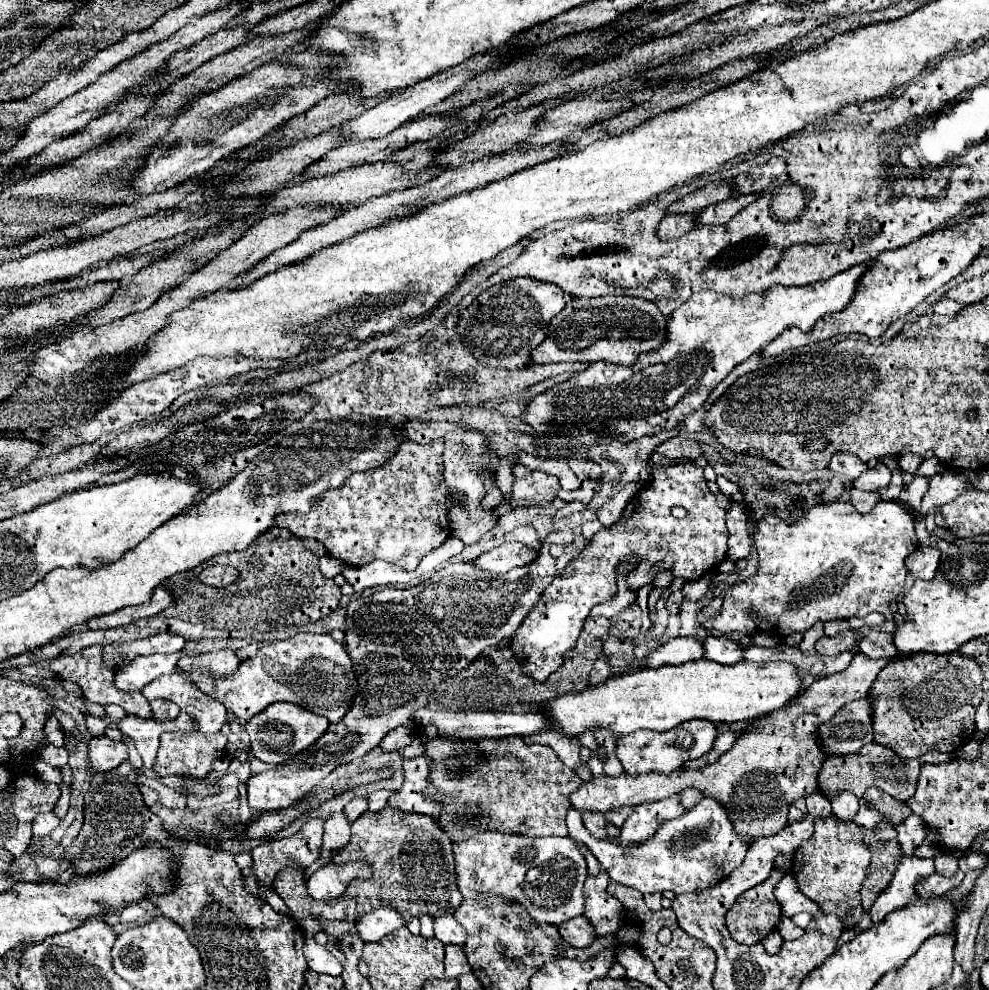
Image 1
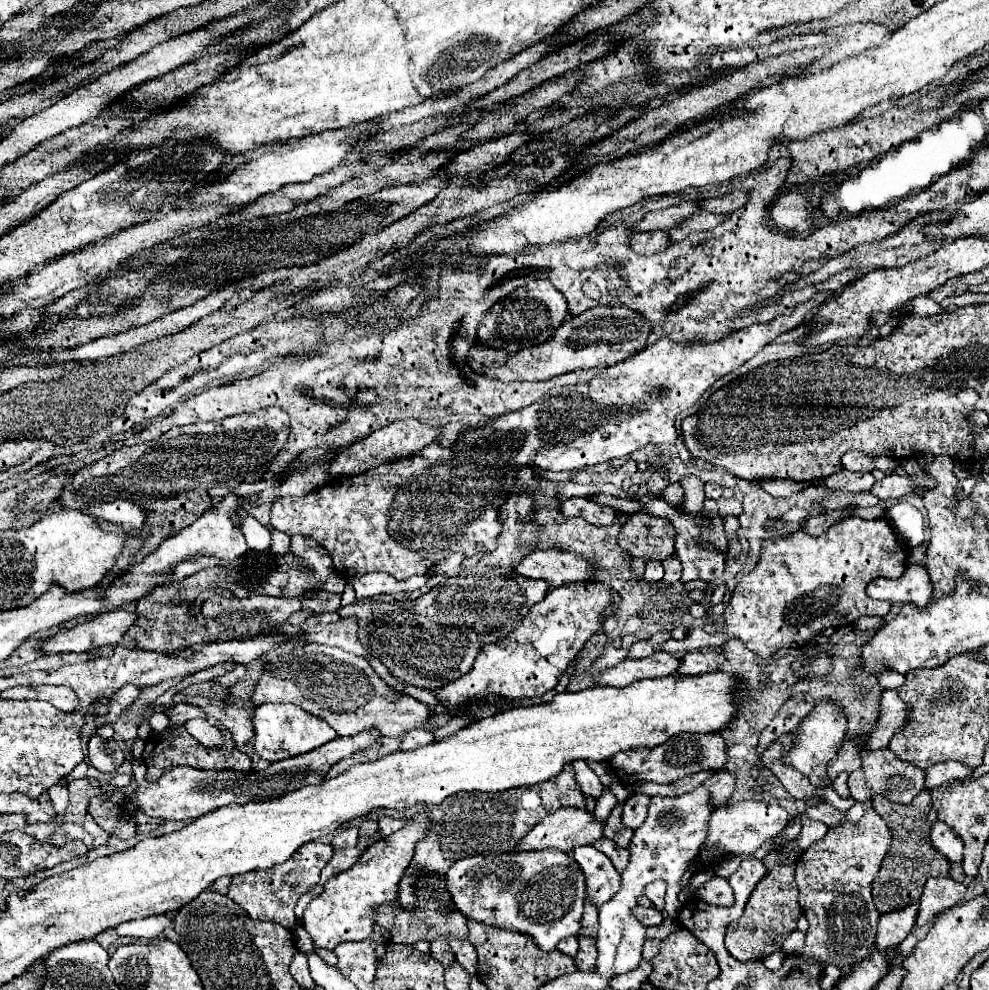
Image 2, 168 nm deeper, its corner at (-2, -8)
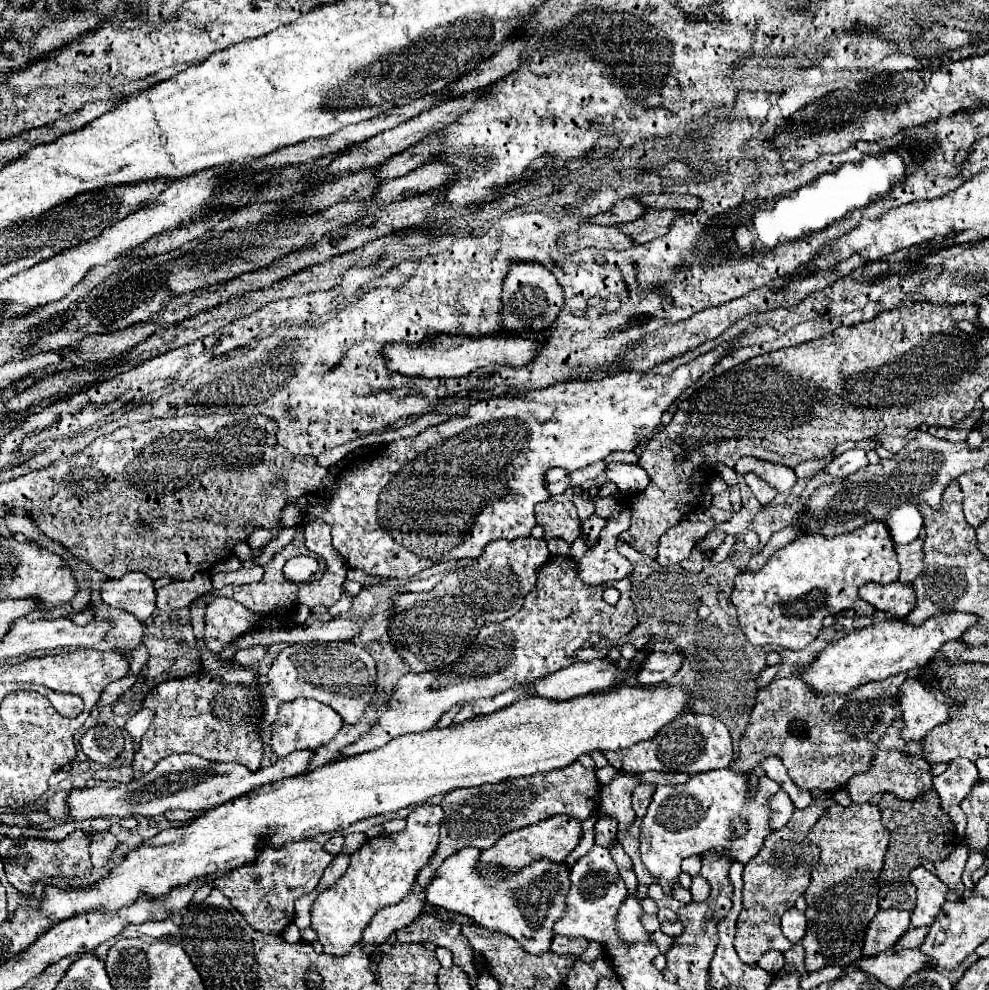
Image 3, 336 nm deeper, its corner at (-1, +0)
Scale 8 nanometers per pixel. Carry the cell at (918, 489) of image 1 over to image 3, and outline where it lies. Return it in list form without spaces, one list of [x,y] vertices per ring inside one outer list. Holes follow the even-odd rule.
[[[902,504],[900,508],[894,508],[894,512],[890,512],[886,520],[886,526],[890,530],[894,544],[914,542],[922,530],[922,516],[918,506]]]

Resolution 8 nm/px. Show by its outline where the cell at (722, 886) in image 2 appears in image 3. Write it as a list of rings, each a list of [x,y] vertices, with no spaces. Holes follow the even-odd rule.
[[[694,876],[690,892],[692,892],[692,900],[704,902],[708,898],[708,894],[710,894],[710,884],[702,876]]]

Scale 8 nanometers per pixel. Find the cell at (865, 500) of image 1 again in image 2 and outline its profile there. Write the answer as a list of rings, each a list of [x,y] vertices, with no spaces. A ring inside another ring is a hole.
[[[847,506],[847,508],[827,510],[827,512],[819,514],[819,516],[809,518],[809,520],[805,522],[803,530],[807,530],[809,534],[815,534],[815,536],[817,536],[817,534],[829,530],[833,524],[839,524],[839,522],[843,522],[845,518],[849,518],[849,512],[853,512],[853,510],[857,510],[857,506]]]

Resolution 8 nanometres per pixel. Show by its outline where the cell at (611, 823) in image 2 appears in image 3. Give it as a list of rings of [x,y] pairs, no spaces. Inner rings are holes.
[[[620,772],[610,784],[602,786],[602,810],[618,820],[620,830],[626,830],[636,818],[632,810],[632,792],[638,784],[638,776]]]

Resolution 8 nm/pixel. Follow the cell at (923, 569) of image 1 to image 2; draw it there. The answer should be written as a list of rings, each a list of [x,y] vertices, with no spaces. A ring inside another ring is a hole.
[[[909,564],[901,578],[879,578],[867,586],[867,596],[875,600],[895,602],[913,602],[923,608],[933,598],[933,582],[929,580],[929,572],[923,564]]]

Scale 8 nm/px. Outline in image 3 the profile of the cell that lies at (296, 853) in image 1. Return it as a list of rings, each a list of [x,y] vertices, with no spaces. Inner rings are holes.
[[[312,838],[286,842],[278,848],[264,848],[254,864],[246,864],[236,868],[234,872],[226,872],[222,878],[214,880],[214,888],[228,896],[232,906],[242,912],[244,920],[254,930],[280,936],[284,928],[294,920],[294,902],[316,888],[332,858],[334,856],[328,854]]]

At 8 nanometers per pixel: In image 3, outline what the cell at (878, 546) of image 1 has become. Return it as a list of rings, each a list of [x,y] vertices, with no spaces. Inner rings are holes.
[[[868,522],[856,532],[834,538],[806,534],[792,540],[762,570],[738,574],[732,604],[738,610],[742,632],[752,644],[778,644],[800,650],[818,636],[822,620],[830,614],[854,610],[858,616],[872,616],[874,608],[858,596],[860,586],[868,582],[896,582],[898,572],[900,568],[888,528],[882,522]]]

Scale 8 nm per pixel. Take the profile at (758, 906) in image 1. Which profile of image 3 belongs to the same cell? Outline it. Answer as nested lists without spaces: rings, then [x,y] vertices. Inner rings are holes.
[[[812,804],[806,810],[796,810],[790,824],[770,832],[770,836],[766,836],[766,844],[762,844],[762,852],[758,852],[758,856],[744,866],[744,908],[736,922],[734,940],[736,952],[744,964],[758,964],[766,950],[790,948],[790,942],[782,936],[780,918],[786,910],[794,908],[796,898],[802,896],[810,884],[810,870],[818,862],[820,852],[810,840],[806,840],[806,832],[812,830],[824,812],[826,808],[818,804]]]

